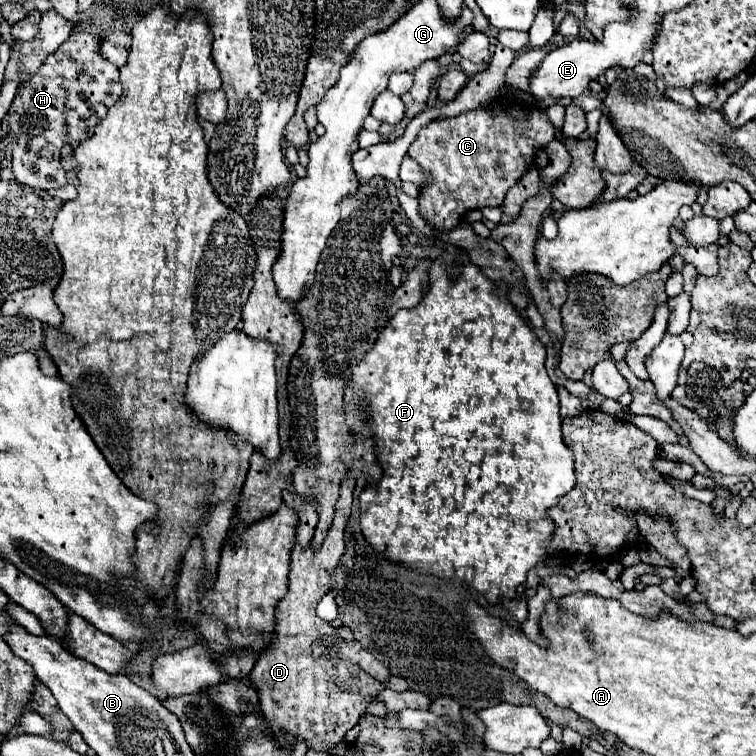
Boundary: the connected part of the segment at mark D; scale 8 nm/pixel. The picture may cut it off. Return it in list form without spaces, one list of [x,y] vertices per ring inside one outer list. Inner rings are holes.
[[[344,478],[340,484],[340,498],[336,502],[334,522],[322,542],[314,550],[312,544],[302,548],[300,544],[294,546],[290,552],[290,582],[288,594],[276,606],[276,628],[270,646],[258,658],[252,674],[248,680],[252,682],[254,690],[258,692],[260,710],[274,726],[276,734],[280,730],[288,730],[296,740],[308,740],[308,746],[314,750],[330,750],[340,740],[344,740],[346,732],[354,728],[354,724],[364,714],[368,702],[386,686],[396,692],[404,692],[408,684],[402,678],[392,678],[390,684],[382,684],[362,670],[354,670],[350,662],[344,658],[314,658],[312,656],[312,642],[316,638],[346,638],[352,640],[352,632],[342,628],[332,628],[326,620],[318,618],[316,604],[318,600],[330,590],[330,574],[338,564],[344,552],[344,526],[350,516],[352,508],[352,494],[354,494],[356,480]],[[280,630],[280,634],[278,634]]]

